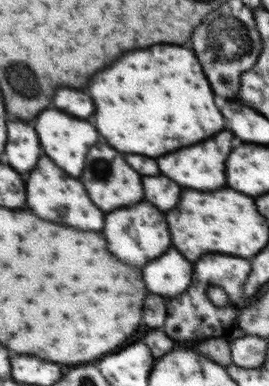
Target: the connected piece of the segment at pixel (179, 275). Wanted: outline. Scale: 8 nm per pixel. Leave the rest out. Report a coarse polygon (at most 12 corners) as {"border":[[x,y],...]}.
{"border":[[175,247],[147,263],[151,293],[175,297],[191,285],[193,265]]}

